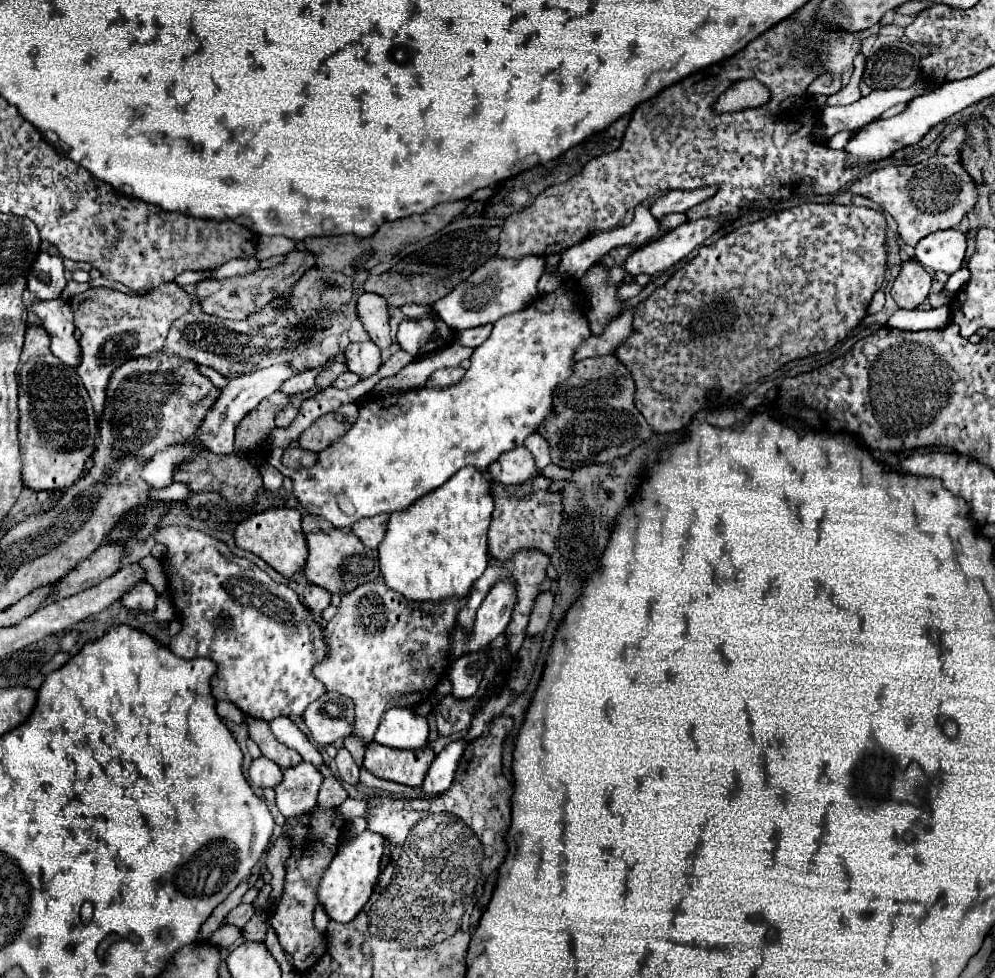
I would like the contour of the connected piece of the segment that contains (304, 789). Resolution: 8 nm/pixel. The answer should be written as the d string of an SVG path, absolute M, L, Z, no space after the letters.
M309 761L283 769L283 779L275 785L275 803L283 817L297 817L311 811L317 803L321 781L321 773Z

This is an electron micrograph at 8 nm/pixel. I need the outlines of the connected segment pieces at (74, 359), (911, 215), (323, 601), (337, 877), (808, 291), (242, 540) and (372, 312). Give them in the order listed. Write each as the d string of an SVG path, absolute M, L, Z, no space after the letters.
M63 297L53 301L35 301L33 313L43 321L43 327L51 337L53 355L59 357L65 365L77 367L81 361L81 349L79 341L73 337L75 325L69 301Z
M961 127L943 139L939 151L927 161L927 165L885 165L853 181L849 191L879 203L883 211L897 221L897 233L903 243L915 247L929 233L959 225L959 221L977 201L977 185L959 165L959 155L965 143L967 131Z
M317 585L305 587L303 603L311 613L321 613L325 607L329 607L329 601L331 601L331 593L327 593L325 589L319 589Z
M363 831L363 833L355 835L353 839L347 841L347 845L343 845L337 851L337 855L327 865L327 869L321 875L321 881L317 885L317 899L323 905L329 919L333 919L337 923L347 923L347 921L353 921L353 917L363 909L363 905L371 897L375 881L381 873L381 869L379 869L381 855L383 855L383 837L379 837L377 833L371 833L371 831Z
M799 203L793 207L777 209L753 223L745 223L731 233L723 235L711 245L703 245L699 249L699 255L695 255L691 261L683 265L683 271L679 269L663 287L655 289L651 297L641 301L633 311L633 335L629 335L615 351L613 355L619 359L621 365L625 365L635 381L635 407L641 411L641 415L647 419L651 429L655 433L671 433L681 431L697 411L707 407L707 393L711 389L719 391L719 403L733 397L737 391L741 391L745 385L757 381L759 377L771 375L781 365L811 357L821 351L829 351L835 343L845 339L861 319L867 317L867 307L873 299L873 293L881 287L885 265L887 265L887 247L885 247L885 217L879 211L867 209L867 207L855 207L855 205L835 205L835 203Z
M287 507L255 513L235 527L235 545L239 549L255 553L283 577L291 577L293 573L299 573L299 569L303 569L303 557L307 557L307 543L303 543L301 531L301 513Z
M363 293L357 299L357 317L363 323L367 335L379 349L387 349L391 345L389 337L389 305L377 293Z

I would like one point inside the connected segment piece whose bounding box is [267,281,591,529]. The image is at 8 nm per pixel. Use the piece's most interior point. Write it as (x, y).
(403, 445)

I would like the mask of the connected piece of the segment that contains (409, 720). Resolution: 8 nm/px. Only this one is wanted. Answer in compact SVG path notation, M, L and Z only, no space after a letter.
M393 707L383 713L373 741L395 749L421 749L427 745L427 719L409 707Z

